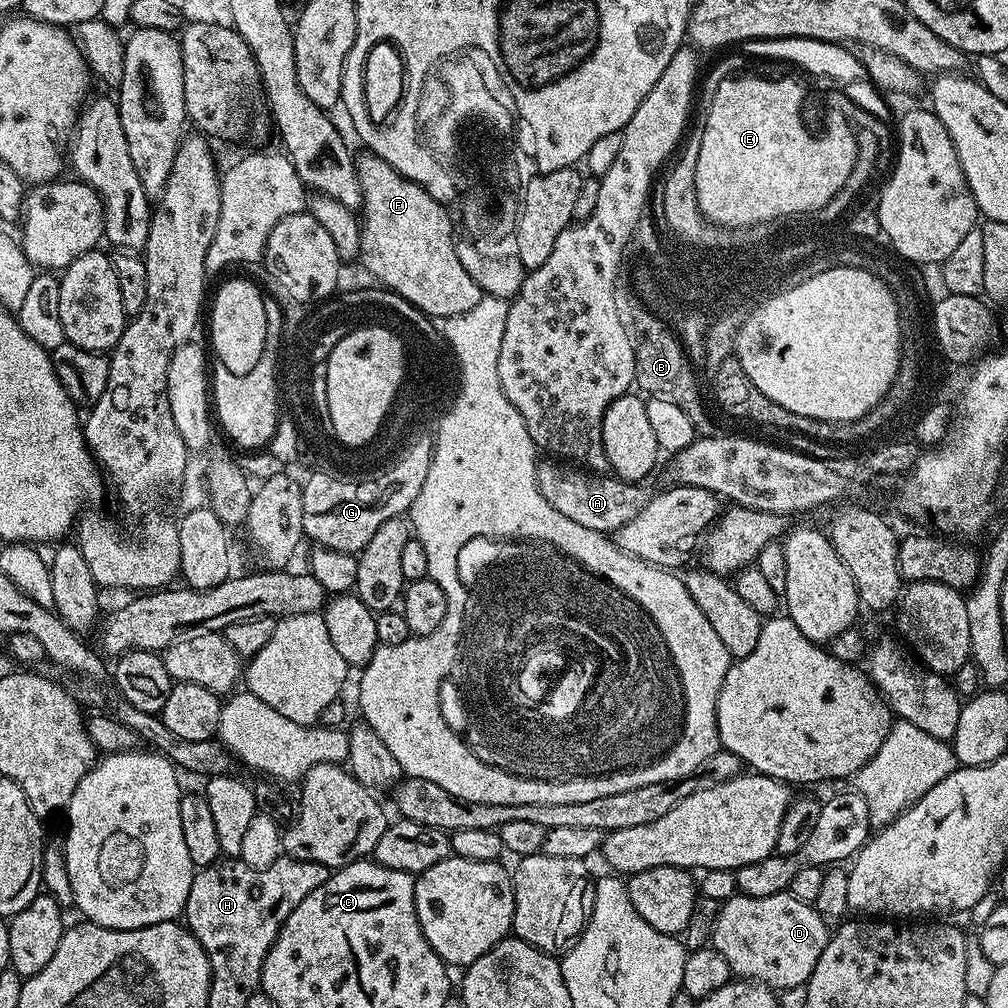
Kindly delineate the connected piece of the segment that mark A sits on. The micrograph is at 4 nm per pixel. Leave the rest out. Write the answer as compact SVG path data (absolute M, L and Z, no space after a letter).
M546 460L537 465L536 480L539 482L543 497L560 514L571 521L581 523L586 529L598 530L612 534L620 530L626 522L633 521L648 505L649 492L642 490L635 481L622 480L610 474L598 475L564 465L560 462Z

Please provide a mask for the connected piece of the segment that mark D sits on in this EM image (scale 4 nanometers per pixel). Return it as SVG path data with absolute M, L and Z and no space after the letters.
M791 891L769 896L732 894L728 901L721 903L710 944L726 958L733 977L755 980L773 990L800 990L807 984L814 966L818 966L829 935L829 921L822 918L816 905L802 902Z

